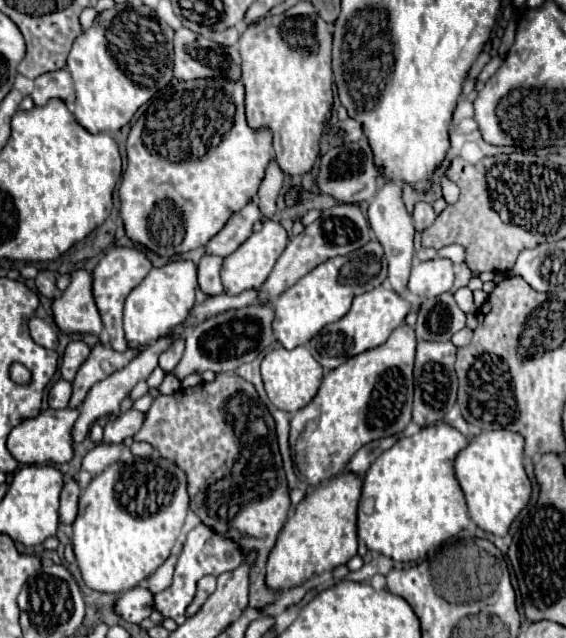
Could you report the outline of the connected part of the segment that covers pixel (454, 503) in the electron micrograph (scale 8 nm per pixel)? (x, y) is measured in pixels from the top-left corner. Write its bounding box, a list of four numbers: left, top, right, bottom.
[358,423,468,561]

